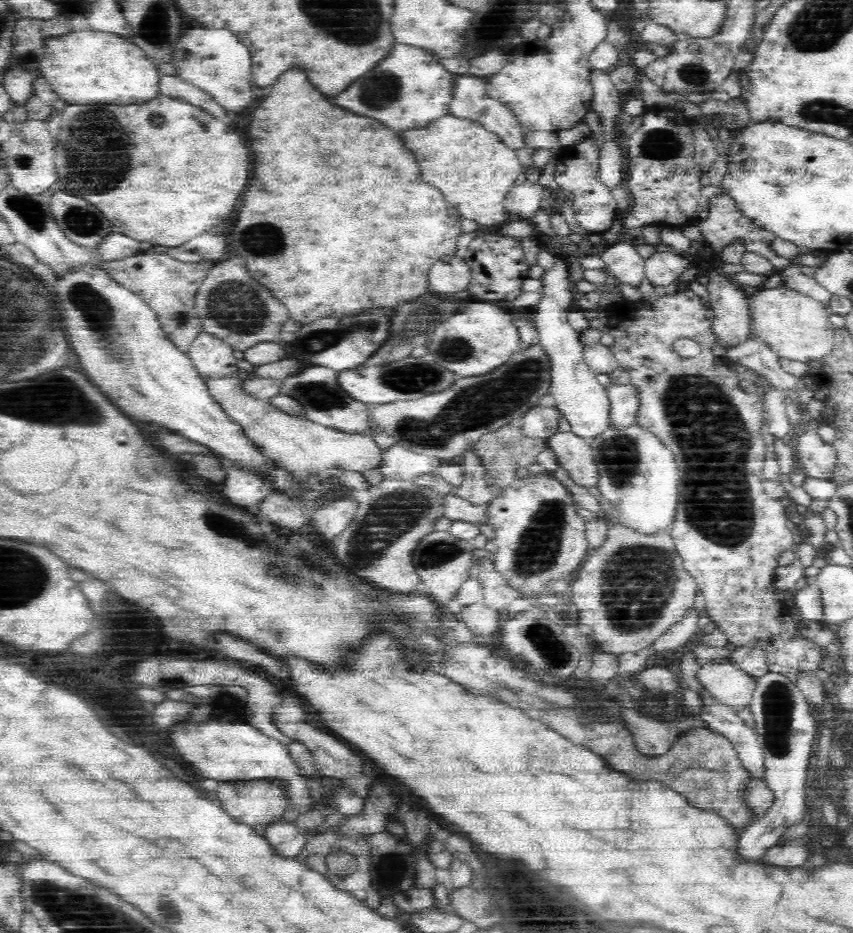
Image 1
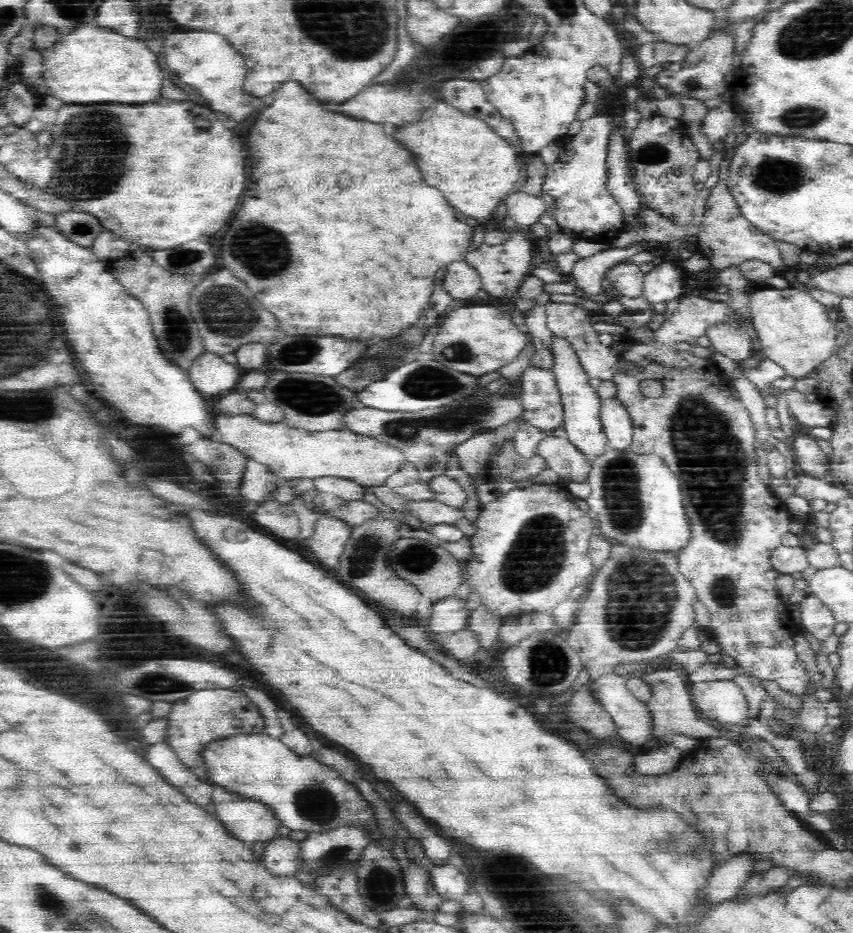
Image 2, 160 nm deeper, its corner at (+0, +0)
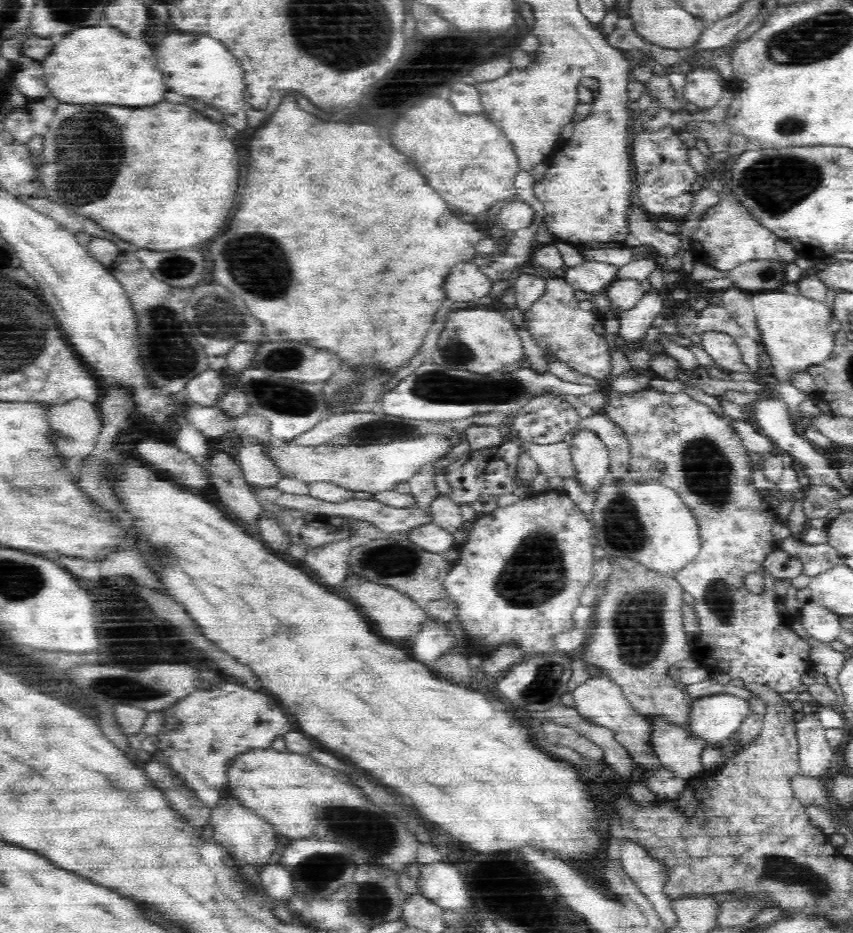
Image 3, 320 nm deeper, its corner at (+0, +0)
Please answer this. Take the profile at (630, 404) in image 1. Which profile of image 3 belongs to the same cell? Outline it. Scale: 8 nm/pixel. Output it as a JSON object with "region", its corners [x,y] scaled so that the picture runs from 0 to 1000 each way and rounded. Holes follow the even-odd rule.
{"region":[[[710,443],[681,447],[679,457],[695,461],[714,480],[714,511],[732,511],[737,506],[740,478],[730,457]]]}

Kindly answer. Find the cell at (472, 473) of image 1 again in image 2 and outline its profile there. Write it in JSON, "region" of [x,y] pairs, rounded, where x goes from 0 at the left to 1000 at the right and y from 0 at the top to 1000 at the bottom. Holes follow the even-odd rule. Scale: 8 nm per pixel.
{"region":[[[570,462],[545,472],[535,479],[533,488],[537,489],[538,502],[542,502],[546,508],[551,508],[556,514],[569,504],[567,499],[570,499],[583,466],[584,464]]]}

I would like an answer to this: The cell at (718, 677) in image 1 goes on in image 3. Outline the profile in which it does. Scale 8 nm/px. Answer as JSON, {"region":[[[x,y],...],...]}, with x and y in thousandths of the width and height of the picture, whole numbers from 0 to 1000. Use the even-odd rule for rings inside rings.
{"region":[[[837,742],[828,746],[816,746],[809,752],[810,781],[817,789],[829,791],[832,798],[845,798],[846,793],[864,785],[877,766],[875,750],[855,742]]]}

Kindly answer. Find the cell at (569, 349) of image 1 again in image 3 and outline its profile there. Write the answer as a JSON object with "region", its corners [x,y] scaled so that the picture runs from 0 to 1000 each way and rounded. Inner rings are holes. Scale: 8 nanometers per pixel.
{"region":[[[678,457],[667,479],[678,508],[673,511],[687,525],[698,527],[700,520],[714,510],[714,480],[710,475],[691,459]]]}

